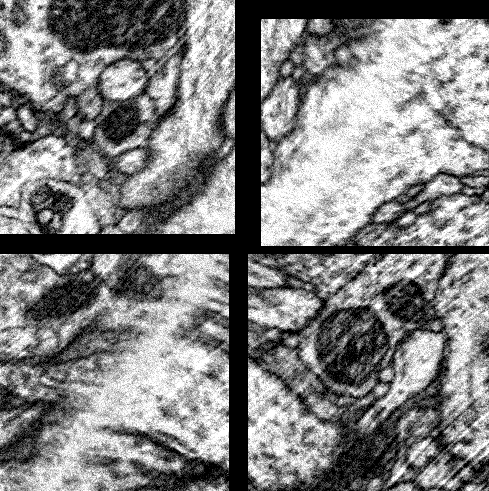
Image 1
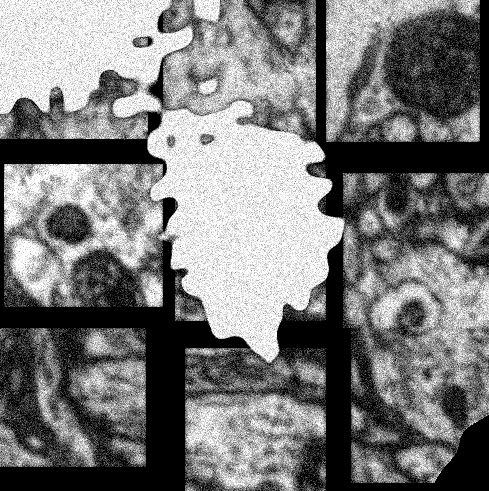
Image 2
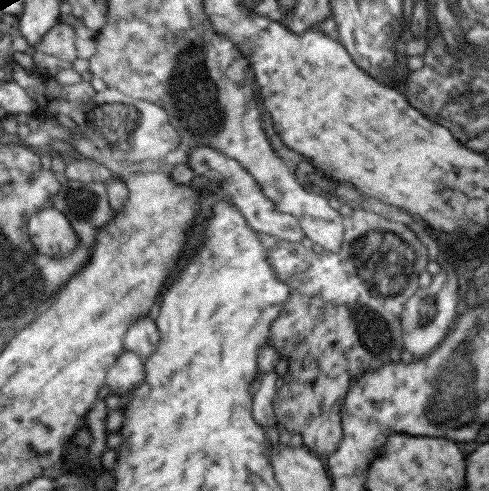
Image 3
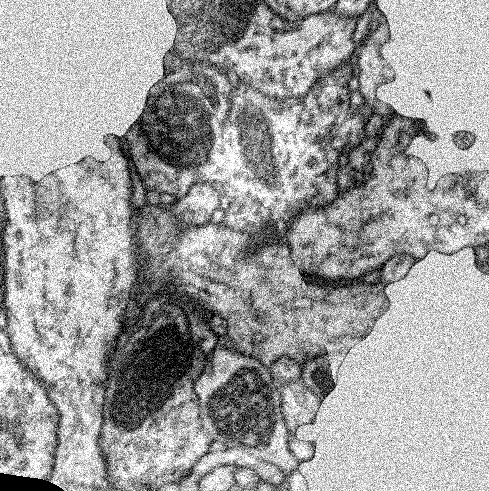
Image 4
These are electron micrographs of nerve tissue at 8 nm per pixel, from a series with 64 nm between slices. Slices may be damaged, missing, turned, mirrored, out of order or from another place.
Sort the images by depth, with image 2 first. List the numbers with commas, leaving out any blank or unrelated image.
2, 1, 3, 4

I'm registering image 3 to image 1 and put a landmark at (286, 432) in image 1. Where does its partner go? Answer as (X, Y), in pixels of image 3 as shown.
(412, 178)

